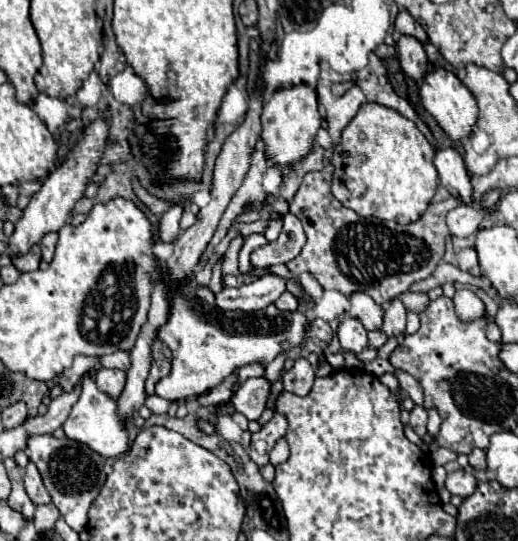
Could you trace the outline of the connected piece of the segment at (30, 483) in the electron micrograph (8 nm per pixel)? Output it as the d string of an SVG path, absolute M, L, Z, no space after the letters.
M33 462L27 464L27 472L25 472L25 478L23 480L25 480L25 490L27 490L27 494L29 494L29 498L31 498L31 502L35 506L41 506L41 504L49 504L51 502L51 496L47 494L45 486L41 482L39 470L37 470L37 466Z

